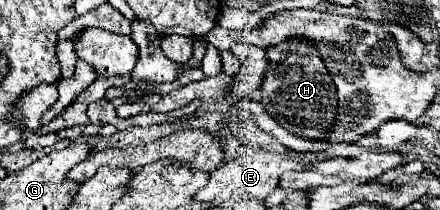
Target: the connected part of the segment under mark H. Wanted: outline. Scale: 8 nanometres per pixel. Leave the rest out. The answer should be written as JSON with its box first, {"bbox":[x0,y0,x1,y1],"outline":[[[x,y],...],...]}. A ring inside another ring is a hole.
{"bbox":[262,37,338,143],"outline":[[[290,37],[266,51],[268,69],[262,83],[262,105],[286,131],[310,141],[310,143],[330,143],[328,135],[338,117],[338,97],[334,83],[322,57],[318,55],[316,43],[310,39]],[[302,115],[310,115],[310,121],[302,121]]]}

